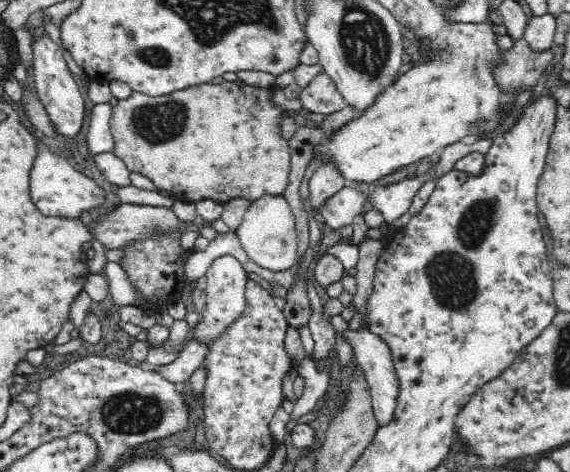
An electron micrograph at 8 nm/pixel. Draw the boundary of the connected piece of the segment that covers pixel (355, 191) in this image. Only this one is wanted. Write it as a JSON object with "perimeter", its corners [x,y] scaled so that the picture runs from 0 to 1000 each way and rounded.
{"perimeter":[[[618,390],[600,396],[591,409],[574,415],[558,439],[567,472],[577,485],[598,485],[619,477],[626,456],[639,456],[647,443],[639,409]]]}

